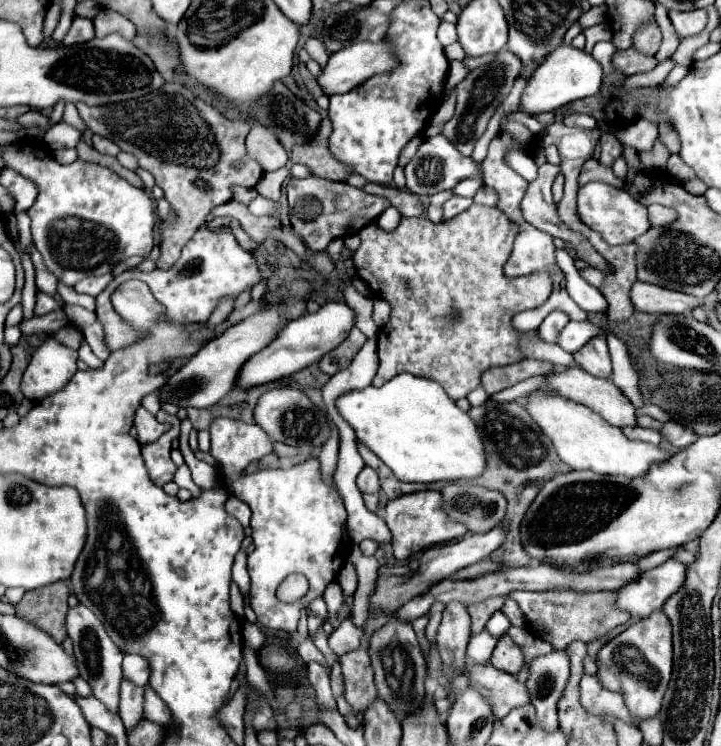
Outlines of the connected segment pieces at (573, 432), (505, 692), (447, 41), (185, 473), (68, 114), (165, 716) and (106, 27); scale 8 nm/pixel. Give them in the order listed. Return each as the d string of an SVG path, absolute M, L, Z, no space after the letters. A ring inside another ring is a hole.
M531 393L527 397L527 411L537 421L537 425L541 425L543 433L553 441L561 461L565 461L571 469L587 469L599 475L623 475L629 479L637 479L647 475L651 465L665 463L671 457L657 445L627 439L619 427L609 425L589 407L557 397L555 393Z
M491 663L469 665L469 687L489 701L497 719L505 717L511 709L529 703L525 685L513 675L495 669Z
M441 23L439 25L439 31L437 31L437 39L443 47L451 45L457 41L457 31L455 31L455 25L453 23Z
M187 465L177 467L177 471L175 471L175 475L173 475L173 481L175 481L179 487L189 489L189 491L193 493L193 497L197 497L197 495L201 493L201 489L191 481L191 471L189 471L189 467L187 467Z
M67 103L65 105L63 121L67 124L75 127L81 133L85 130L86 126L83 120L80 118L77 108L73 103Z
M145 687L145 719L153 721L153 723L159 723L163 727L169 727L173 723L171 711L157 697L157 693L153 693L153 689L149 689L149 687Z
M101 9L97 13L97 17L93 19L93 23L95 23L97 37L105 37L109 33L121 33L123 37L129 37L129 39L135 37L135 25L127 17L119 15L117 11Z

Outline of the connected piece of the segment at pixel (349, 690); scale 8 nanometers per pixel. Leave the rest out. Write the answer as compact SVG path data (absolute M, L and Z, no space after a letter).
M367 647L349 651L341 655L339 661L345 679L345 699L349 701L353 711L363 711L367 703L373 701L373 697L377 695Z

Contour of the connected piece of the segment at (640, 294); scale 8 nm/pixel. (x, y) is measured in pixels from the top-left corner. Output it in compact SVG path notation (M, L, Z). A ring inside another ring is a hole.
M635 283L631 289L631 301L637 311L643 313L673 313L673 315L689 315L693 309L701 307L701 301L693 295L671 291L651 283Z

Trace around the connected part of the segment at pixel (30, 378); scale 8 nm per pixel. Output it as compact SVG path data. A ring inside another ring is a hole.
M47 337L31 355L23 373L21 391L31 401L41 401L63 389L77 371L77 351Z

